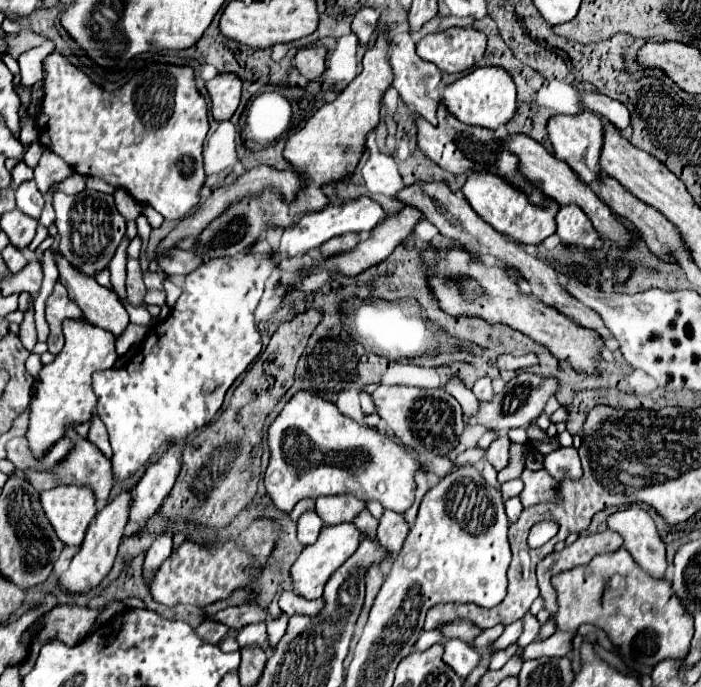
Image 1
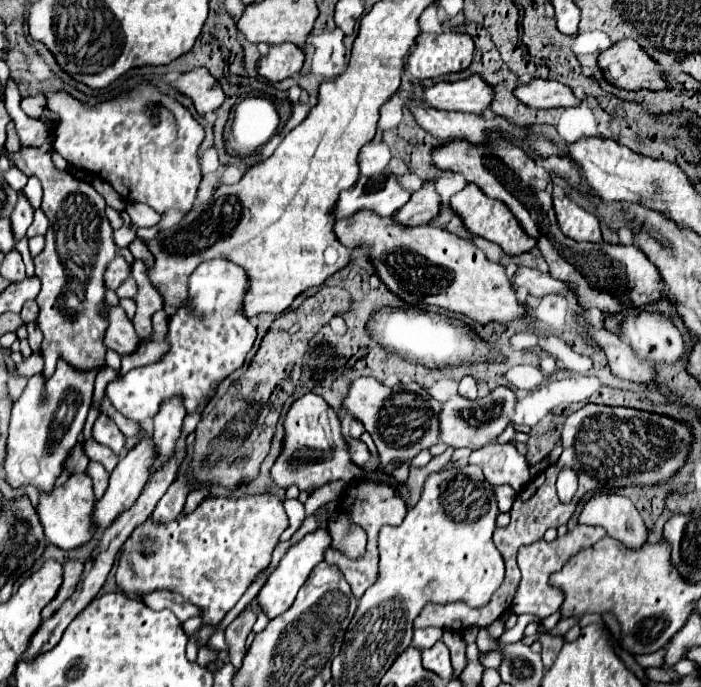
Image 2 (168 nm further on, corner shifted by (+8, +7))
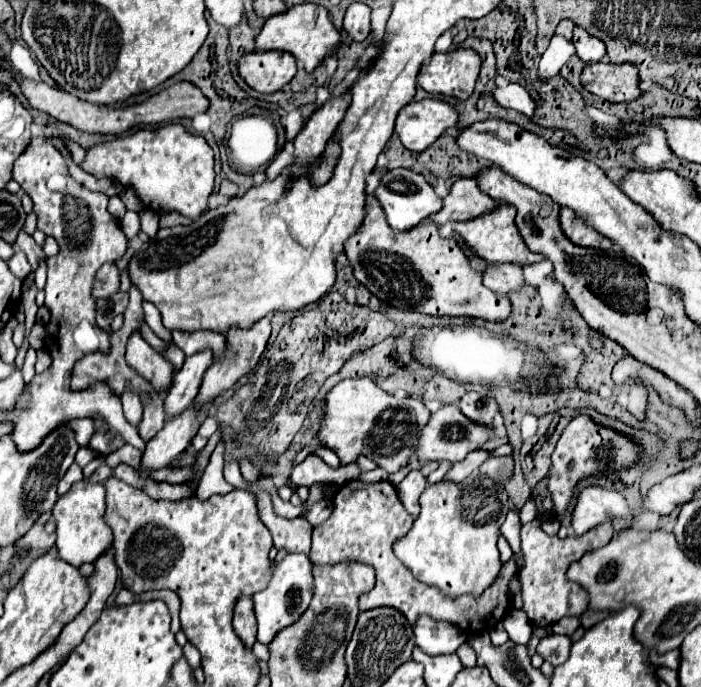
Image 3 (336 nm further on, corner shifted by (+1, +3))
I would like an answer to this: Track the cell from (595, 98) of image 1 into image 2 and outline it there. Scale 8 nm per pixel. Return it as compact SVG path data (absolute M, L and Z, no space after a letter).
M530 80L526 84L518 84L514 88L514 96L526 104L528 108L568 108L578 106L580 100L572 96L572 90L564 84L556 84L554 80Z

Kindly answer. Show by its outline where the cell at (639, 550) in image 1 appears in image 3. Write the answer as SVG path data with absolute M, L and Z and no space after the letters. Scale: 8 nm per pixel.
M599 486L585 488L573 510L573 532L583 534L611 518L619 518L625 522L633 520L633 508L623 498L623 494L615 490L605 490Z

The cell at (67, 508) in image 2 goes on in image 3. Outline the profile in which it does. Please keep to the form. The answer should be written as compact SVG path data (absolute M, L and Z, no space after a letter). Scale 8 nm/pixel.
M77 482L71 486L71 490L63 496L59 496L53 516L57 522L57 552L59 558L73 564L81 566L83 562L95 562L109 546L113 540L111 528L103 520L105 512L105 488L101 484L89 484L89 482Z

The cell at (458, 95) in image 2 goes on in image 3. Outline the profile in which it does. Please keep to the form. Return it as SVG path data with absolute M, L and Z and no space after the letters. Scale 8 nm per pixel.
M425 98L419 102L413 100L399 112L395 132L407 150L421 152L431 146L445 128L457 122L459 112L453 104L441 98Z

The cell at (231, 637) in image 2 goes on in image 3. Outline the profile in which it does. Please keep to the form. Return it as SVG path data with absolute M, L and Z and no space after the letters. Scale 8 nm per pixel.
M241 598L237 602L233 616L233 630L247 648L255 644L255 612L251 608L251 598Z

